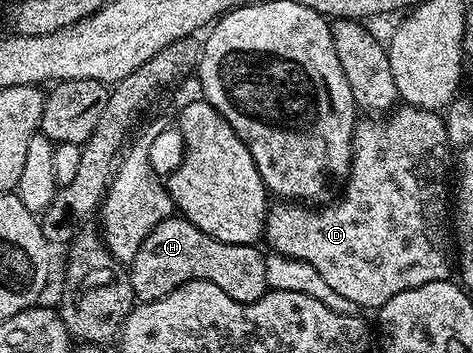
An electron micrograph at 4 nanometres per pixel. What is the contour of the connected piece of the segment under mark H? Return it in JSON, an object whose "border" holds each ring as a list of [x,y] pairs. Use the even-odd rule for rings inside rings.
{"border":[[[182,216],[162,220],[138,248],[134,260],[127,267],[130,284],[140,302],[153,302],[165,298],[182,284],[194,280],[207,280],[218,284],[226,296],[239,302],[253,302],[268,293],[266,280],[266,254],[259,245],[226,244],[206,236]]]}

